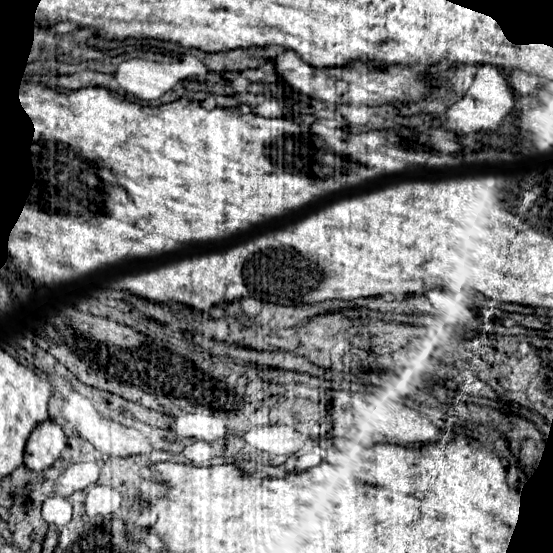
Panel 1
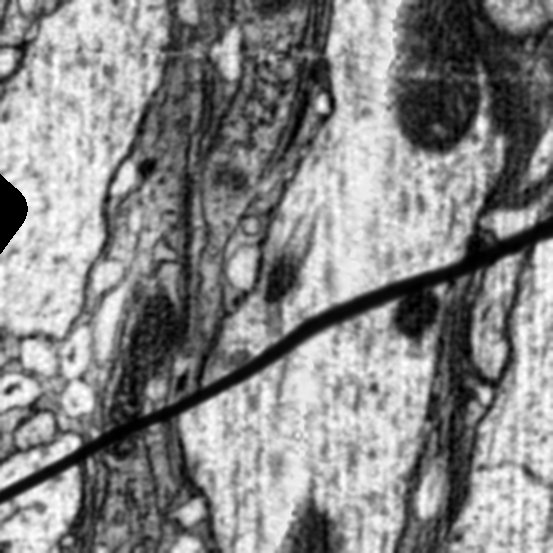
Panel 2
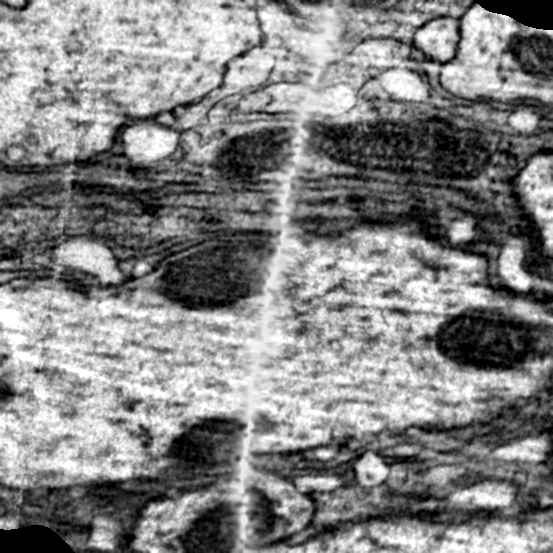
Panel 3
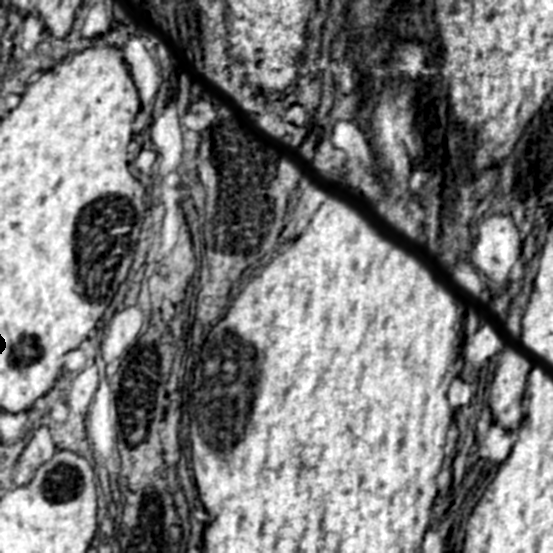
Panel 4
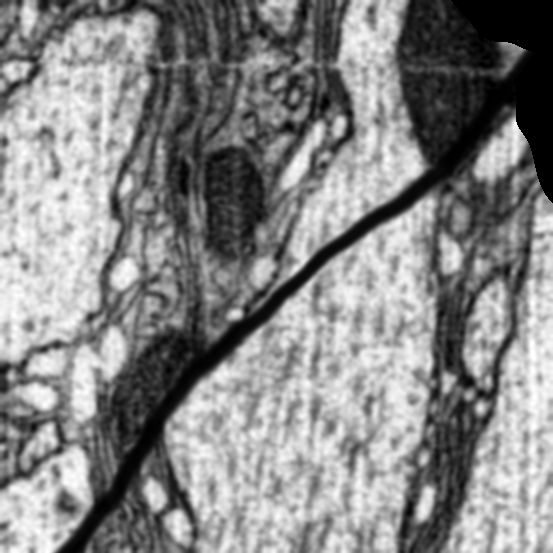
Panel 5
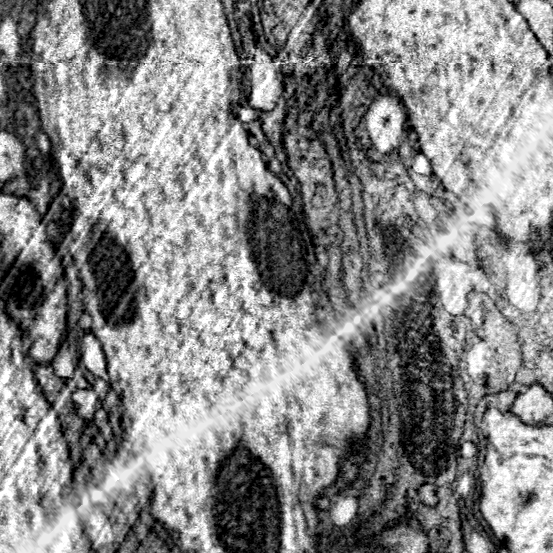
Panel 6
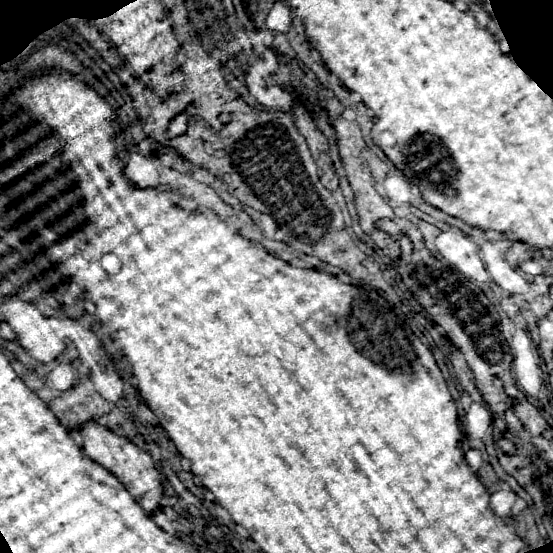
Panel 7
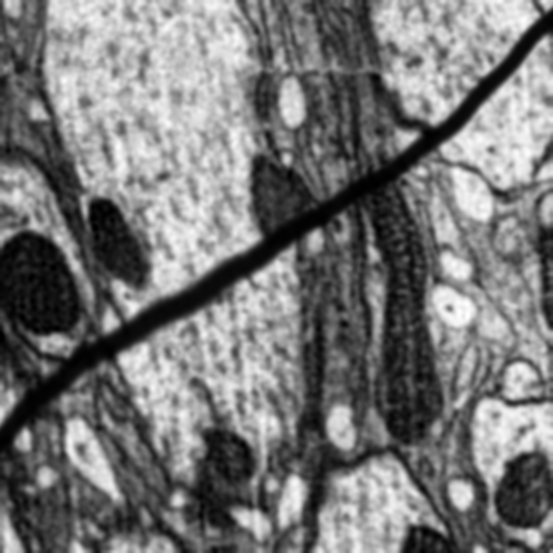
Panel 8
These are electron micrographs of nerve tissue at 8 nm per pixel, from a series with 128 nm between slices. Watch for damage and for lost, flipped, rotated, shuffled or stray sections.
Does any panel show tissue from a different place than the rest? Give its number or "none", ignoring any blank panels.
none

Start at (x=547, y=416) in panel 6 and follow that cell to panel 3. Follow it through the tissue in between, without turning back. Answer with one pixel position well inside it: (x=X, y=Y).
(x=438, y=39)

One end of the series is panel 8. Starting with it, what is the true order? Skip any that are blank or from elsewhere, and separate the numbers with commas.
8, 3, 6, 1, 2, 5, 7, 4

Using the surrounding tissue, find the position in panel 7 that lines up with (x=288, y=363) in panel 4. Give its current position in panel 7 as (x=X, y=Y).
(x=325, y=364)

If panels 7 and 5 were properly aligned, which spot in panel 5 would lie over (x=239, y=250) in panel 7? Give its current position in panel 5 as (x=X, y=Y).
(x=308, y=247)

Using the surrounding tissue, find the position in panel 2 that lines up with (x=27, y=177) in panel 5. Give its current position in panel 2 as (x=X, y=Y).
(x=27, y=173)

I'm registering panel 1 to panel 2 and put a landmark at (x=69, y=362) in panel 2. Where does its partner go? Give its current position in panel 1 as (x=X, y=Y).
(x=115, y=438)

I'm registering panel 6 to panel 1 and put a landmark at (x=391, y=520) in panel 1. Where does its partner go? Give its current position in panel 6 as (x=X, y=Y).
(x=469, y=85)

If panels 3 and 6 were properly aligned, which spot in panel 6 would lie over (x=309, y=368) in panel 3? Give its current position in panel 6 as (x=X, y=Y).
(x=178, y=328)

